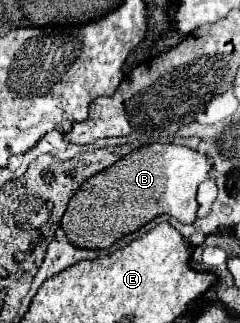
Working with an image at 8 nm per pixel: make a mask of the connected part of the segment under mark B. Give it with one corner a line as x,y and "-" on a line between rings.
143,146
83,182
65,210
61,228
73,246
95,250
113,246
119,238
137,232
161,214
169,214
183,224
193,224
199,208
195,194
199,184
209,178
209,170
209,158
187,146

